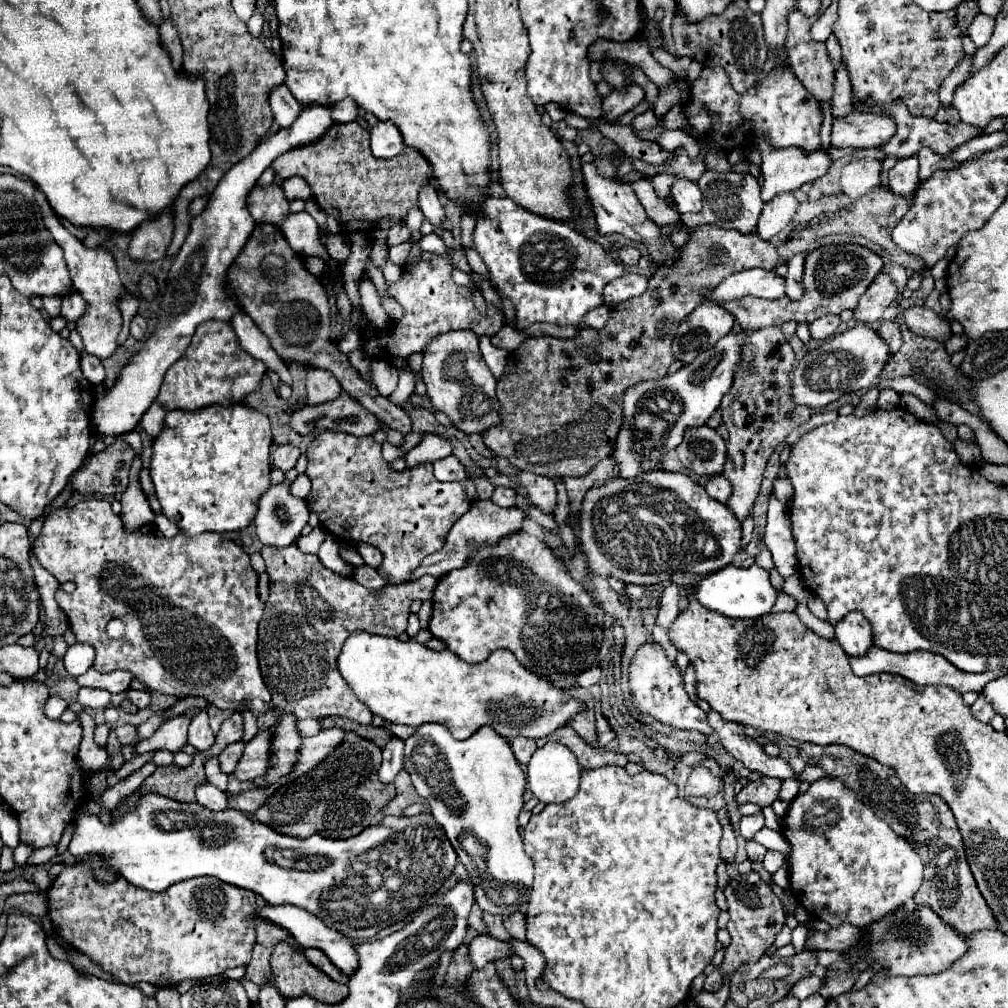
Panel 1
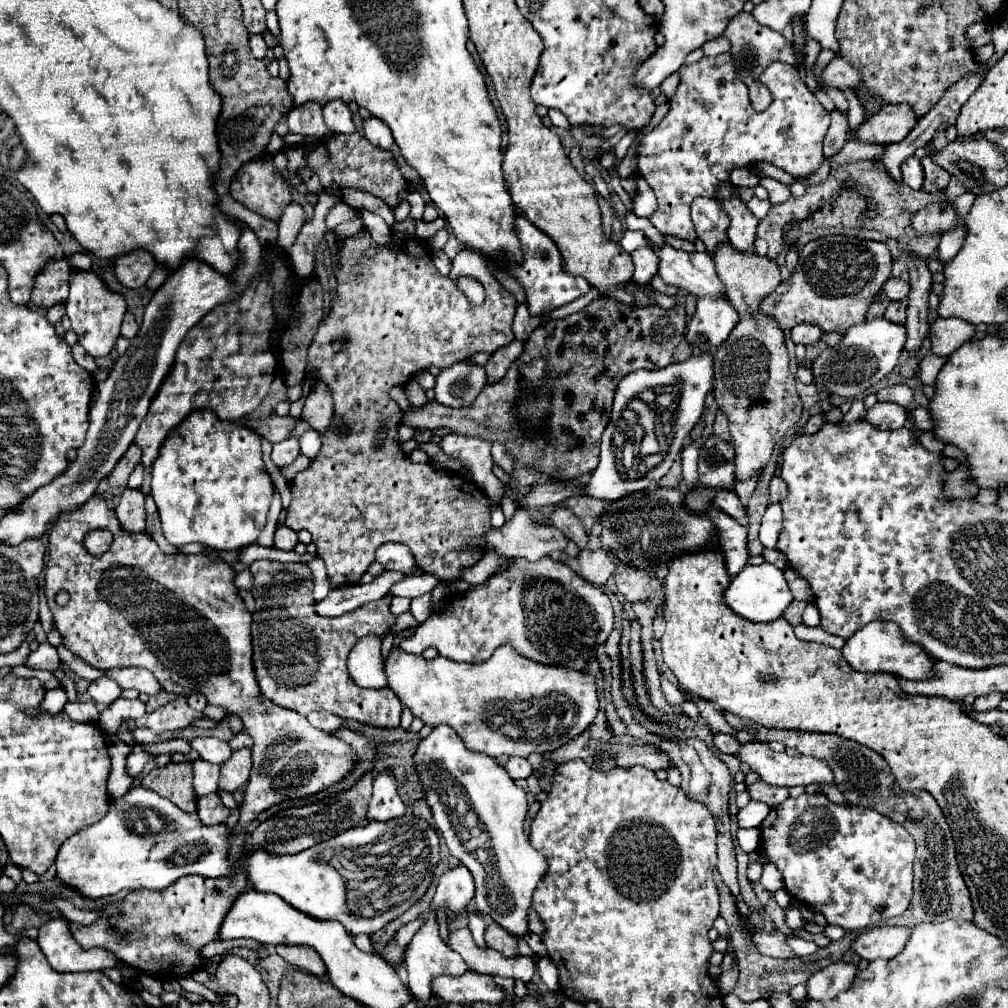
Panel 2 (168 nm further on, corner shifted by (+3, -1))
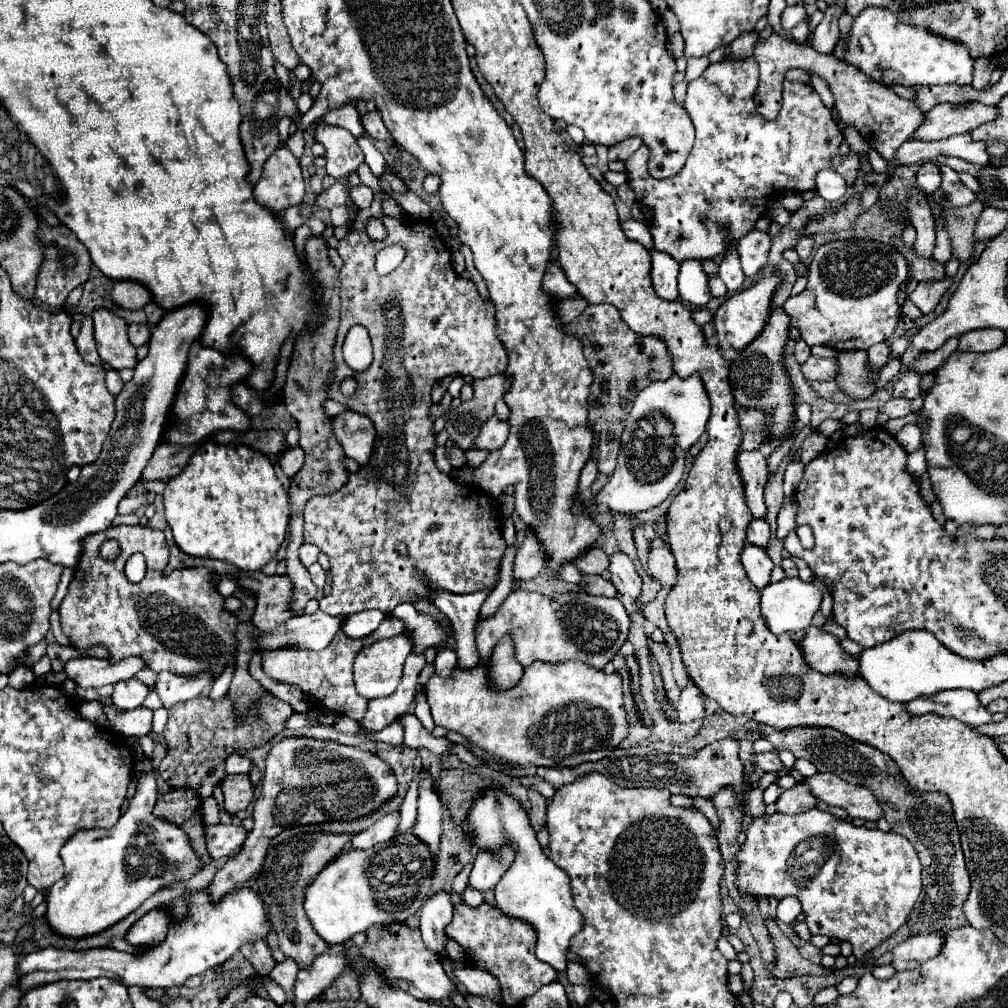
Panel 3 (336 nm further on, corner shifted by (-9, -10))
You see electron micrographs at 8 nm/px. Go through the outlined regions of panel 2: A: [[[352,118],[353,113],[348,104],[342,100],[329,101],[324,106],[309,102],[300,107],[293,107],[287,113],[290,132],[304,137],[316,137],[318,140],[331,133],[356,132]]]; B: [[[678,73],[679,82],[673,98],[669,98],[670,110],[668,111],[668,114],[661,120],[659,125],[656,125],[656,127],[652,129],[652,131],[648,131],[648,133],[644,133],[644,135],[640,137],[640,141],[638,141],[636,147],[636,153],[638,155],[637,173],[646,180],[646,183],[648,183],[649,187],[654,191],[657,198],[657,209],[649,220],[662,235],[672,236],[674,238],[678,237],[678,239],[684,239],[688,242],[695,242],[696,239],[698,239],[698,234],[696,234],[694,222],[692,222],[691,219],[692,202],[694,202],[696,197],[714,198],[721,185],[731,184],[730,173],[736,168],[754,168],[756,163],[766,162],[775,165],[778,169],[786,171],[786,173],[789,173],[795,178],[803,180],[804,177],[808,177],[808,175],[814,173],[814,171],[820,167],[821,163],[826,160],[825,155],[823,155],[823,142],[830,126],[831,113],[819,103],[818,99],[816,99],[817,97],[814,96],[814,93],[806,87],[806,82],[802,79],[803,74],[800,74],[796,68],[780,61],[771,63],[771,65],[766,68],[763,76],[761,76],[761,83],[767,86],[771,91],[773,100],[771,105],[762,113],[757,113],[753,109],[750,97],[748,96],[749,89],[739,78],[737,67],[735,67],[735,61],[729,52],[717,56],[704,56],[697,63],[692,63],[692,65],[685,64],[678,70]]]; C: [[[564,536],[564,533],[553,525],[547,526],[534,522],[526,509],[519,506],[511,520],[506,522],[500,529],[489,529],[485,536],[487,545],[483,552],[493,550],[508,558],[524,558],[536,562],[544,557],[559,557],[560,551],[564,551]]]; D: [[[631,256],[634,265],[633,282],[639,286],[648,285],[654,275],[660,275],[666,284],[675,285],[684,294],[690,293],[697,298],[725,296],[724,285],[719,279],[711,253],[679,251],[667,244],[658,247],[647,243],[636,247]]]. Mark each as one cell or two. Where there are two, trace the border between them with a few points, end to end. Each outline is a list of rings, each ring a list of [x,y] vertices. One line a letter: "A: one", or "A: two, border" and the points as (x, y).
A: two, border (323, 106), (324, 124), (332, 132)
B: one
C: one
D: two, border (654, 245), (652, 249), (659, 258), (658, 274)

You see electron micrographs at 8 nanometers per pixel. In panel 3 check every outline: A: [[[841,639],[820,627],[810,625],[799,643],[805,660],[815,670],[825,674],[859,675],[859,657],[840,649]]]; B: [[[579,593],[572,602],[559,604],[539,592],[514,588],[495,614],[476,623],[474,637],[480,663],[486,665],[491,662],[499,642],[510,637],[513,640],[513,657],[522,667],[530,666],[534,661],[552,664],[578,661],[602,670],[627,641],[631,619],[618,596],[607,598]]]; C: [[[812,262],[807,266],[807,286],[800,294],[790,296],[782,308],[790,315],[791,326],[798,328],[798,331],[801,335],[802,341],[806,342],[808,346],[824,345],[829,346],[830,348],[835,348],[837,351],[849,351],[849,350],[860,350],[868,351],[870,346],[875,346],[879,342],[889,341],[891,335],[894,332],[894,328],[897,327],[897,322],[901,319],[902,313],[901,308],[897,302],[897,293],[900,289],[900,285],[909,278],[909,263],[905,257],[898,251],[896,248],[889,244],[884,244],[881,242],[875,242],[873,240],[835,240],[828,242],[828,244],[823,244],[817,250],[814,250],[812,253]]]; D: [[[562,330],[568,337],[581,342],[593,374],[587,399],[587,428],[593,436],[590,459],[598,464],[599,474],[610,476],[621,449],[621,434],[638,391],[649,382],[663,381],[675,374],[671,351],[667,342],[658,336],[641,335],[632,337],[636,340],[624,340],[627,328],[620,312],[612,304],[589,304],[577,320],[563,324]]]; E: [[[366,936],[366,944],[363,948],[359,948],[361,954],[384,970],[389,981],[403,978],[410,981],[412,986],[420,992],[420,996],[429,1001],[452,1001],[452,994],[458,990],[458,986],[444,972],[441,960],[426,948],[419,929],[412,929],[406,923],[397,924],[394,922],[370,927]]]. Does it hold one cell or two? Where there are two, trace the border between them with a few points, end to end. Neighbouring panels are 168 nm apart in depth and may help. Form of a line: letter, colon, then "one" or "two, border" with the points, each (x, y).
A: one
B: one
C: one
D: one
E: one

